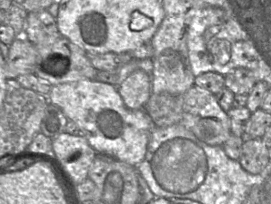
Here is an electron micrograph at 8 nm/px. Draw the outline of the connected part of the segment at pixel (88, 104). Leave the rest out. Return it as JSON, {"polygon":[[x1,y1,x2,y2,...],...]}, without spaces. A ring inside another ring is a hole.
{"polygon":[[97,80,54,85,48,94,49,103,59,107,68,120,75,122,96,153,106,154,131,166,145,158,153,123,145,110,127,108,115,86]]}

